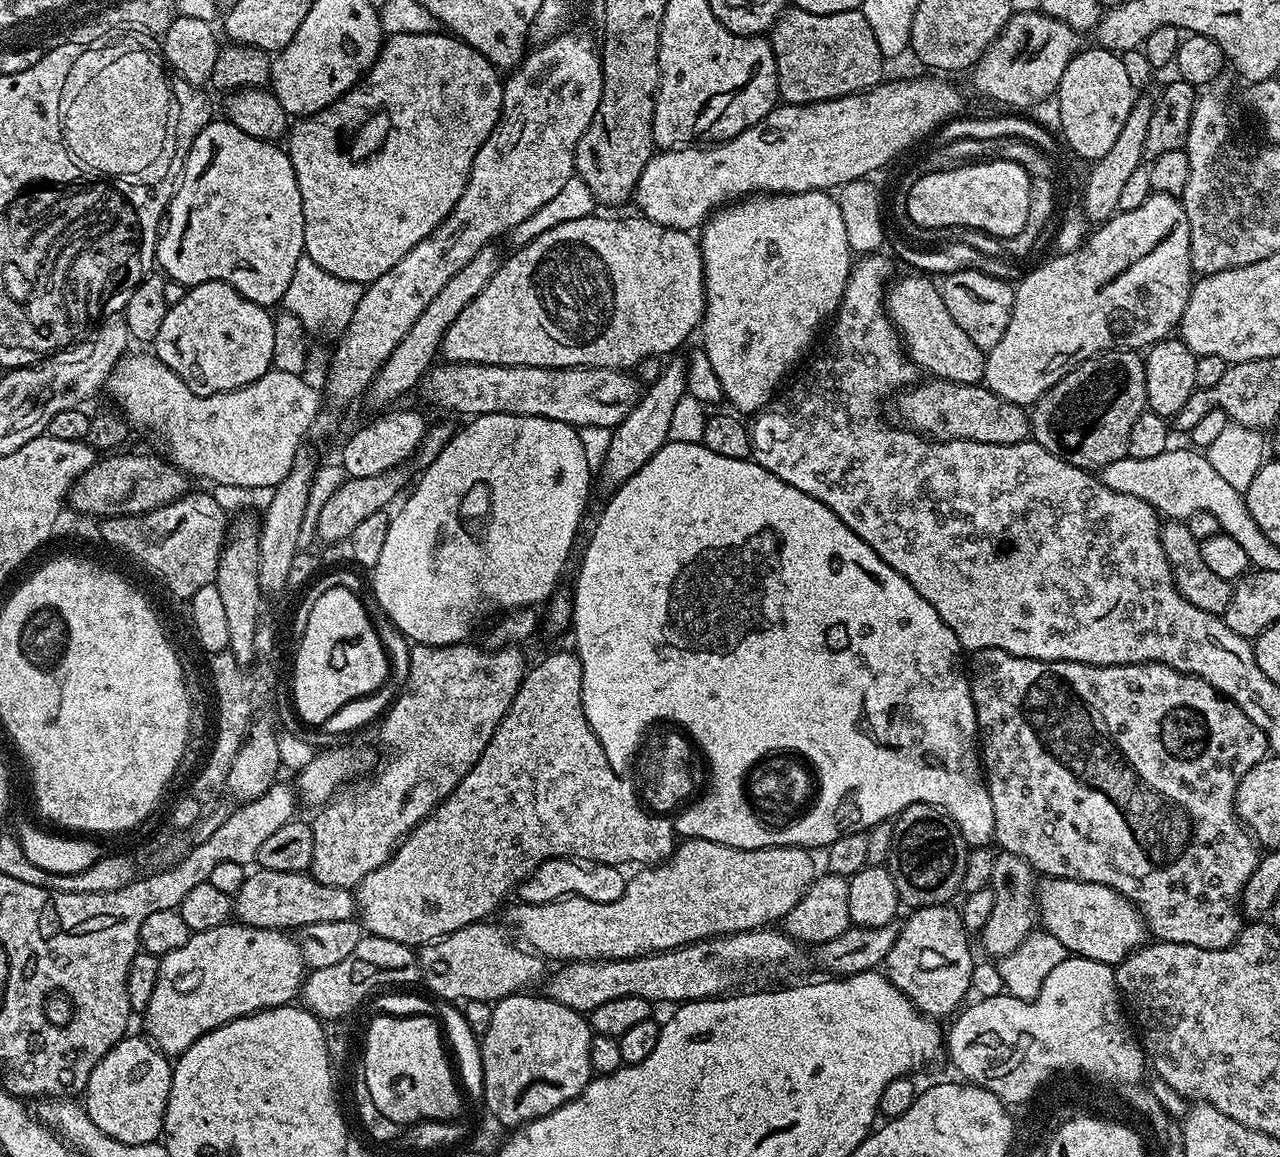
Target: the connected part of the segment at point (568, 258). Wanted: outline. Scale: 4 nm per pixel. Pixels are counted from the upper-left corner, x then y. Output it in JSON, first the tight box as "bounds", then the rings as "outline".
{"bounds":[442,214,708,370],"outline":[[[593,214],[562,222],[542,234],[538,234],[523,246],[515,249],[512,257],[505,259],[490,282],[458,314],[458,318],[444,333],[442,356],[453,364],[513,364],[519,368],[614,368],[632,370],[638,362],[651,356],[667,357],[692,331],[701,327],[704,319],[704,304],[708,296],[704,293],[704,259],[700,253],[700,241],[691,231],[671,228],[644,216],[633,214],[625,220],[611,220],[608,216]]]}

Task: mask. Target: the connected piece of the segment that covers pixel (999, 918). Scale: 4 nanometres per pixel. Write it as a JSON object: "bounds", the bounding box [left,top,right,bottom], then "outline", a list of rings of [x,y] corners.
{"bounds":[978,851,1038,958],"outline":[[[1001,851],[999,855],[992,861],[990,887],[994,894],[994,910],[990,912],[986,926],[978,934],[978,940],[984,947],[985,954],[994,958],[1001,958],[1015,950],[1024,939],[1031,936],[1034,932],[1032,923],[1035,925],[1038,920],[1037,873],[1021,856],[1015,856],[1006,851]]]}

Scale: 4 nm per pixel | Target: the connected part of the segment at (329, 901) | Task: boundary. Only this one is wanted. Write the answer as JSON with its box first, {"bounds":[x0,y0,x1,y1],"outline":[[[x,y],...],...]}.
{"bounds":[234,870,357,930],"outline":[[[256,870],[256,873],[245,875],[242,886],[234,897],[236,903],[235,918],[241,925],[250,928],[274,928],[277,930],[299,930],[317,924],[318,922],[342,922],[353,919],[357,915],[356,897],[347,888],[338,886],[326,886],[322,882],[313,879],[310,874],[304,872],[270,872]]]}

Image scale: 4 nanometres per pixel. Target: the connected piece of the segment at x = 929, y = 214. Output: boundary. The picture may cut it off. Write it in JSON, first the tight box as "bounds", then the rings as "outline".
{"bounds":[904,160,1034,238],"outline":[[[985,160],[962,164],[945,172],[927,173],[909,183],[908,197],[904,200],[904,208],[908,216],[921,230],[929,228],[946,229],[954,226],[978,228],[993,238],[1011,238],[1019,236],[1028,224],[1028,215],[1032,209],[1032,193],[1034,180],[1028,177],[1029,169],[1013,160]]]}

